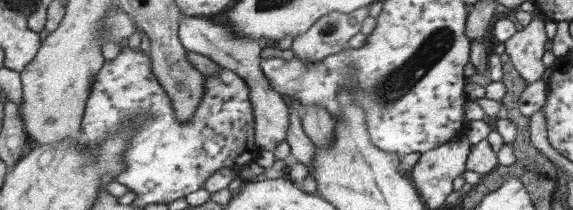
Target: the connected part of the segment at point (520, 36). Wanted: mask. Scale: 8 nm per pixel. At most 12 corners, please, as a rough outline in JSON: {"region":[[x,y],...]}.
{"region":[[533,17],[504,42],[527,85],[547,70],[544,20]]}

